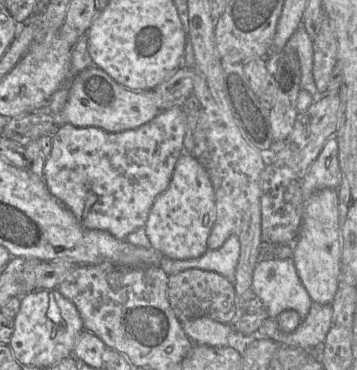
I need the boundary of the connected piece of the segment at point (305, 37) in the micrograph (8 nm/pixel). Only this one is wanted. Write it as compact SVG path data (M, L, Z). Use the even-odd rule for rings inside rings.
M301 25L293 33L285 47L294 48L298 54L301 69L301 87L313 97L313 101L323 98L323 94L316 88L313 67L313 44L305 28Z

